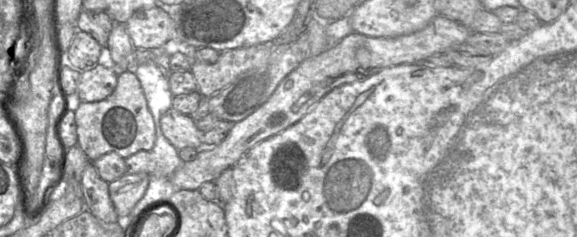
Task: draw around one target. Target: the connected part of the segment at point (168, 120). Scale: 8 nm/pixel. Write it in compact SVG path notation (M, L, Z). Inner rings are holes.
M170 108L162 115L160 126L163 135L177 150L185 147L204 147L201 140L203 133L197 129L196 122L190 115L181 114Z

